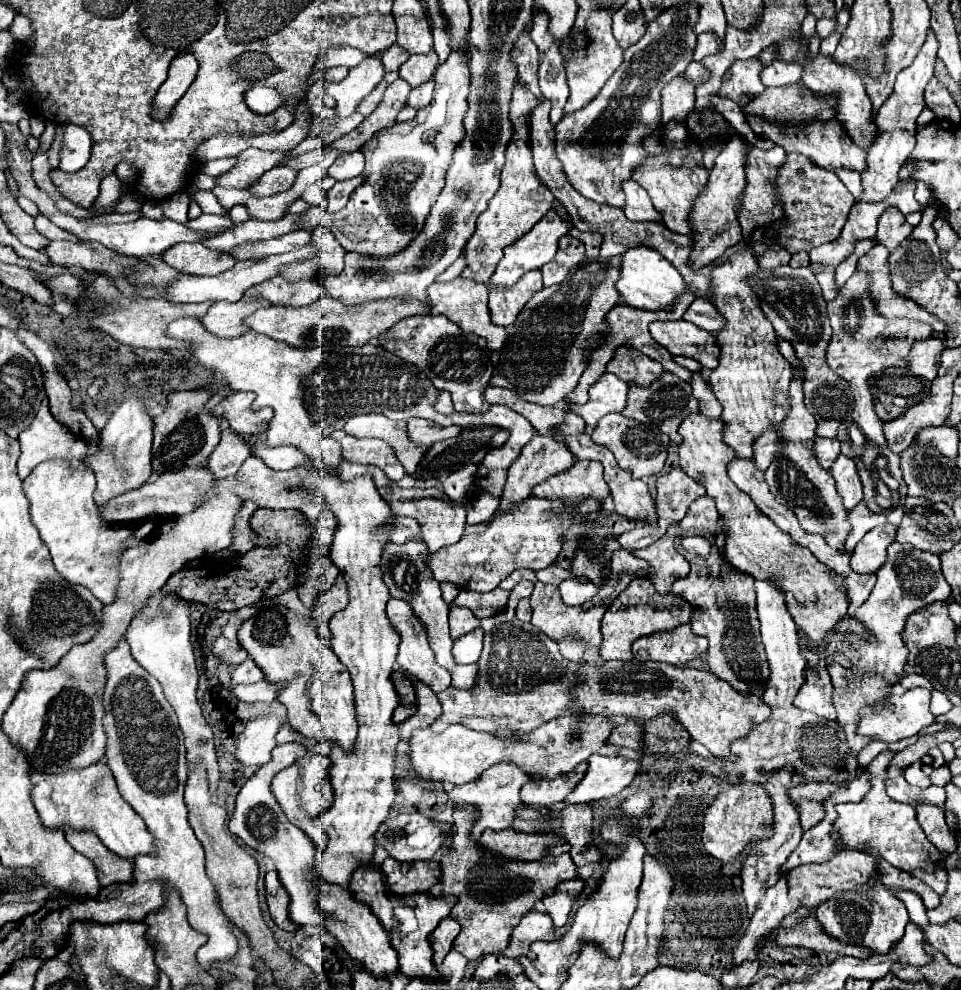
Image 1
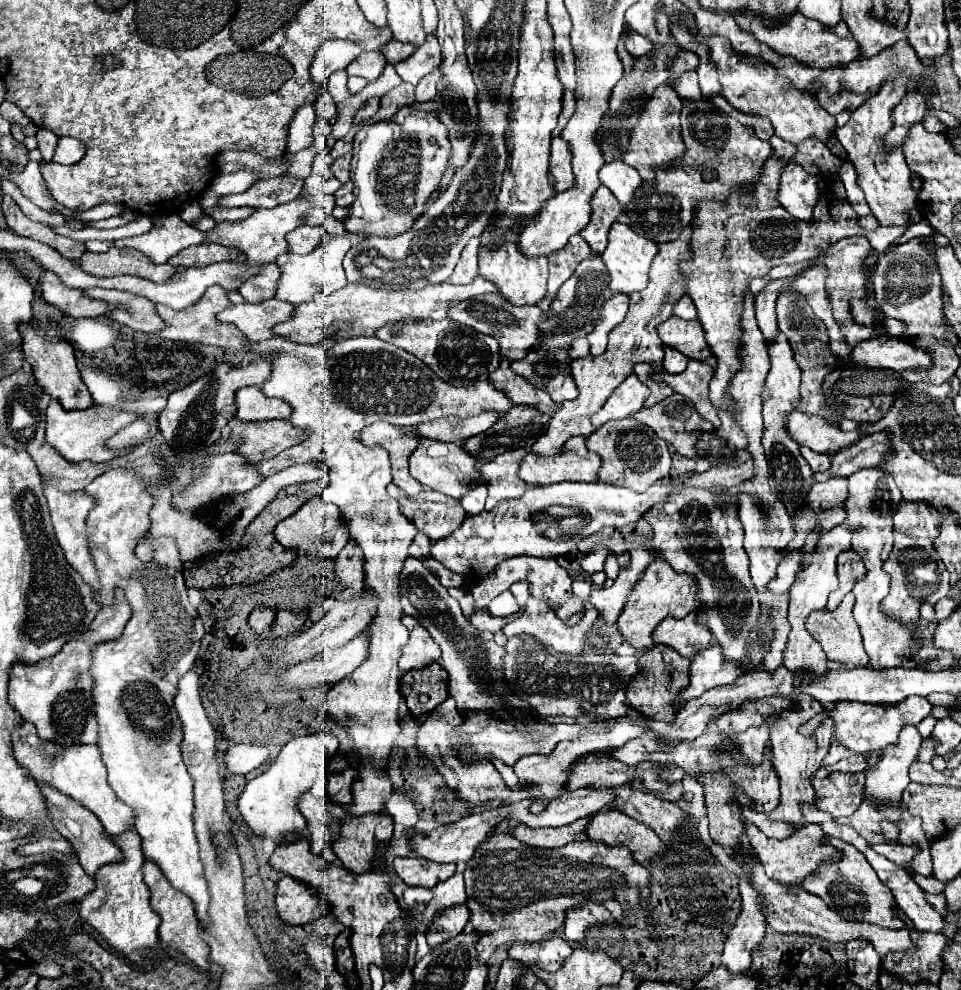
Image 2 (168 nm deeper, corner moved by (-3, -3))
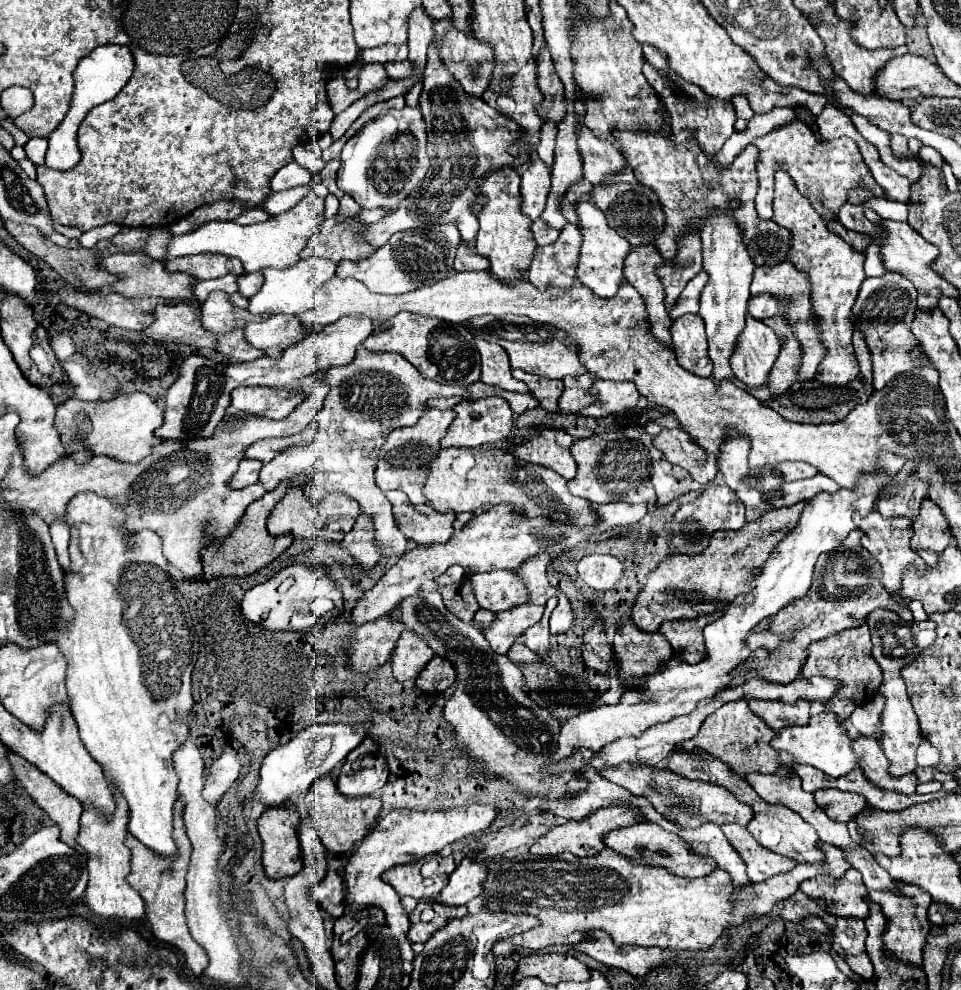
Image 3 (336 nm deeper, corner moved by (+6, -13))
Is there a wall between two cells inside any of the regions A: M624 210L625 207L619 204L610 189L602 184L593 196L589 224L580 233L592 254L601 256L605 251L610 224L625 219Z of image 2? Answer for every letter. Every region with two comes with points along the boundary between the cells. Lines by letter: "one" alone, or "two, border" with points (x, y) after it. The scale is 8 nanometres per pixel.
A: one

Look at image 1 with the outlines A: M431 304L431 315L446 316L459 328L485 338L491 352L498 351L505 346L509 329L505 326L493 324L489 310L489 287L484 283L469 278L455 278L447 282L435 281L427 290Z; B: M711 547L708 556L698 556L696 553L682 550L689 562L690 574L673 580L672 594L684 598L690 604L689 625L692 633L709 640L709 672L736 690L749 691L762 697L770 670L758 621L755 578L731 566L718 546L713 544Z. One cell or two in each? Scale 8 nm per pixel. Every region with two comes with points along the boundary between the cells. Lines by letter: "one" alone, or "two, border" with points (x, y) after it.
A: one
B: one

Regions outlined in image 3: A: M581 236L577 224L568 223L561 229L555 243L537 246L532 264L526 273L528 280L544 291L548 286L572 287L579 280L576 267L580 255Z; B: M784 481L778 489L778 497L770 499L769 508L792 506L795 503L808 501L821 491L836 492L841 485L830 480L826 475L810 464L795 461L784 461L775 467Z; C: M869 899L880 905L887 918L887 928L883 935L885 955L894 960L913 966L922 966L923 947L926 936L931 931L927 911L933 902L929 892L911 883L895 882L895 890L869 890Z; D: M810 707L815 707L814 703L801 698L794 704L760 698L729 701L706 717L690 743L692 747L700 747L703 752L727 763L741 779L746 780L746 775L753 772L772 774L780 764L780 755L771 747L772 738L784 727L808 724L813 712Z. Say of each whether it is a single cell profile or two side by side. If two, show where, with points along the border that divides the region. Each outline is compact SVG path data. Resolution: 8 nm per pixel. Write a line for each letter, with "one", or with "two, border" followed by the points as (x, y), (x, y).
A: one
B: two, border (818, 473), (814, 476), (784, 482)
C: one
D: two, border (749, 698), (749, 708), (776, 732)

